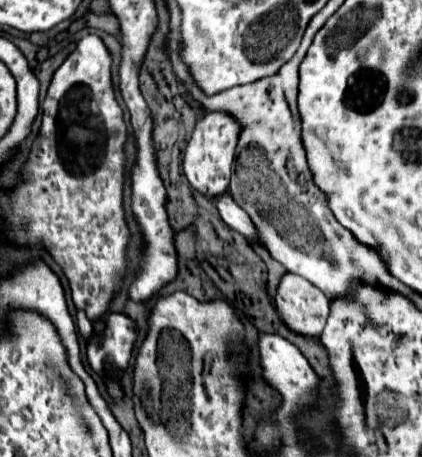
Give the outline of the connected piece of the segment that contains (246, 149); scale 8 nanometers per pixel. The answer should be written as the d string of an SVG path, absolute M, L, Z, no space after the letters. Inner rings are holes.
M278 74L228 88L214 96L206 96L196 82L186 88L206 110L224 110L242 122L244 130L240 134L234 170L236 190L232 192L230 186L230 194L236 204L252 216L252 222L260 230L260 240L272 258L276 258L288 272L314 282L314 286L318 286L330 300L344 298L352 278L380 282L390 290L406 294L406 286L392 278L378 250L358 242L350 230L344 230L340 222L336 222L326 194L314 184L300 136L299 111L290 110L284 92L278 86Z

